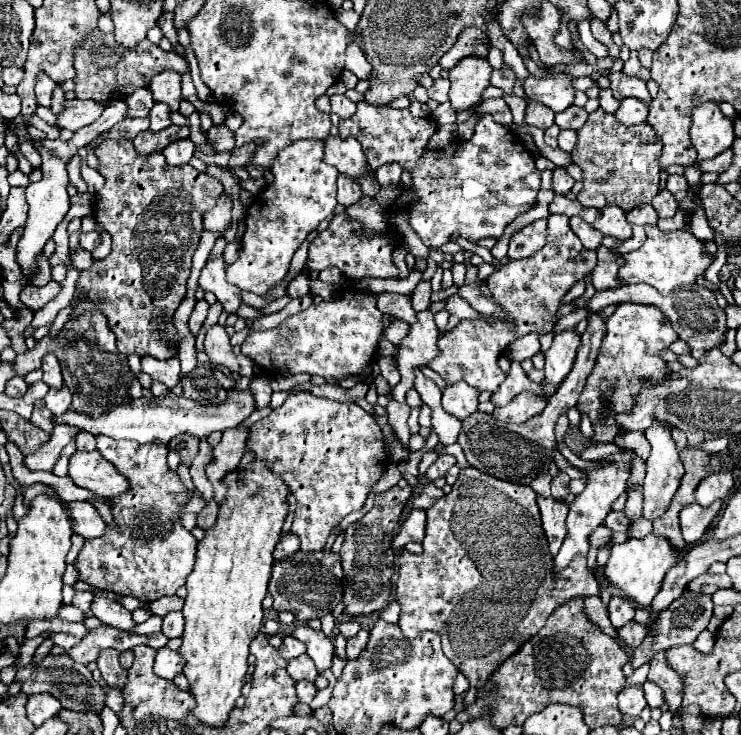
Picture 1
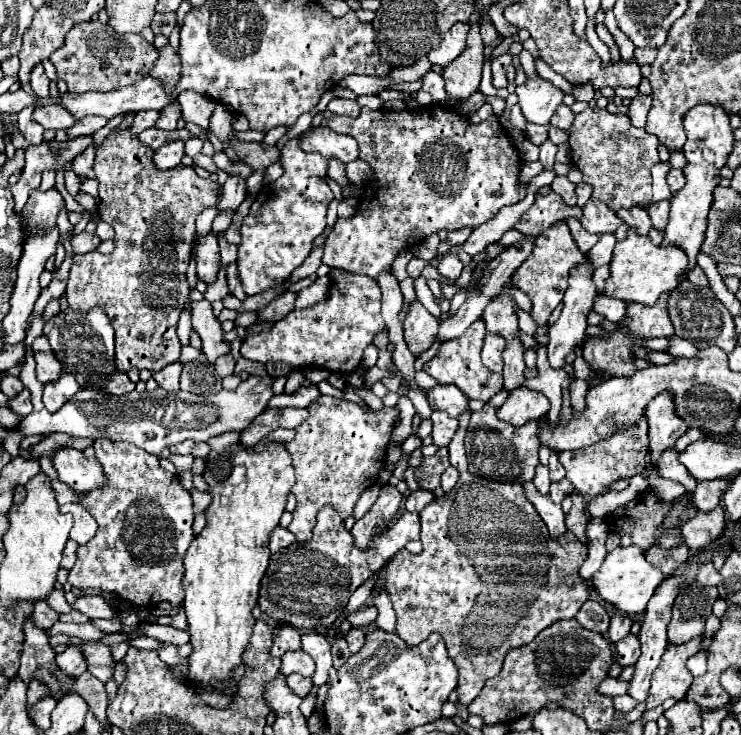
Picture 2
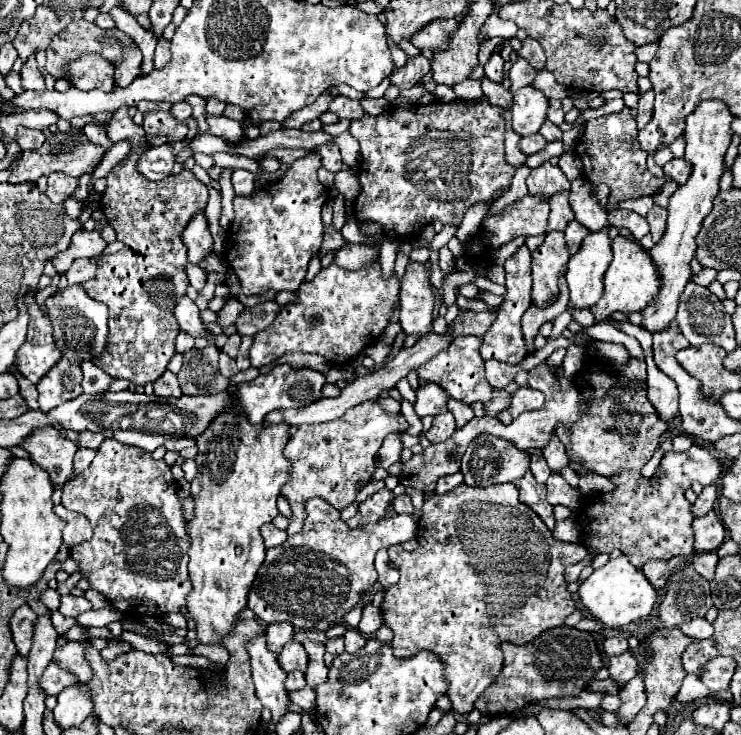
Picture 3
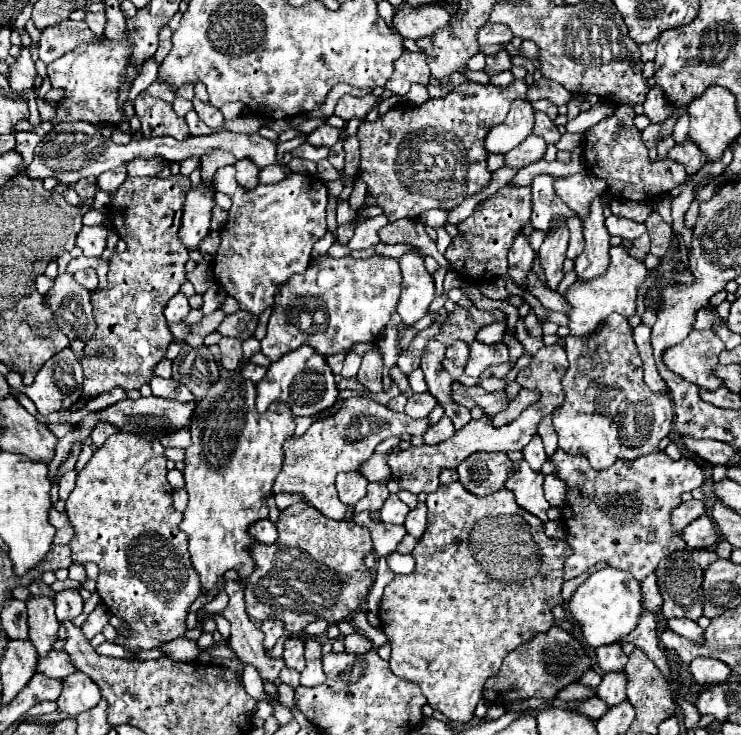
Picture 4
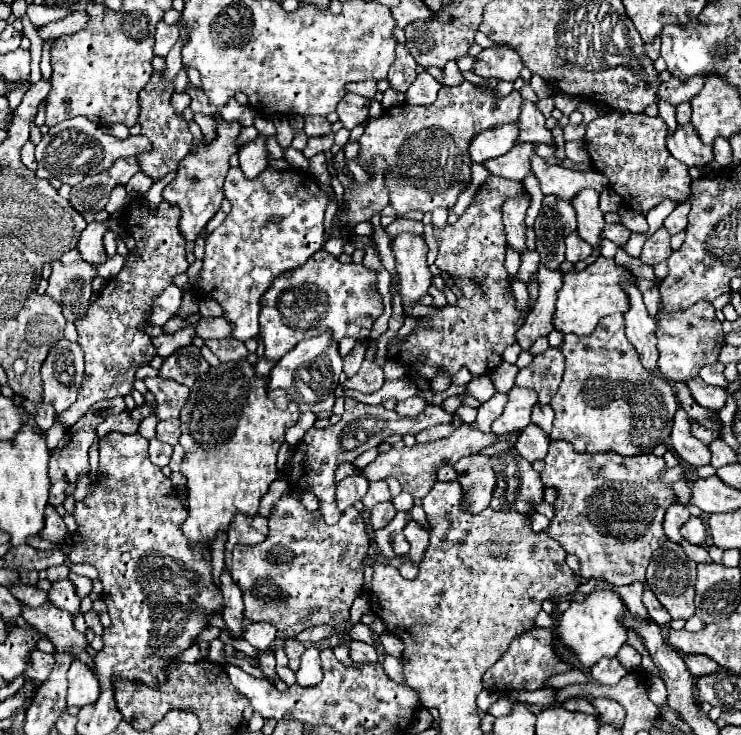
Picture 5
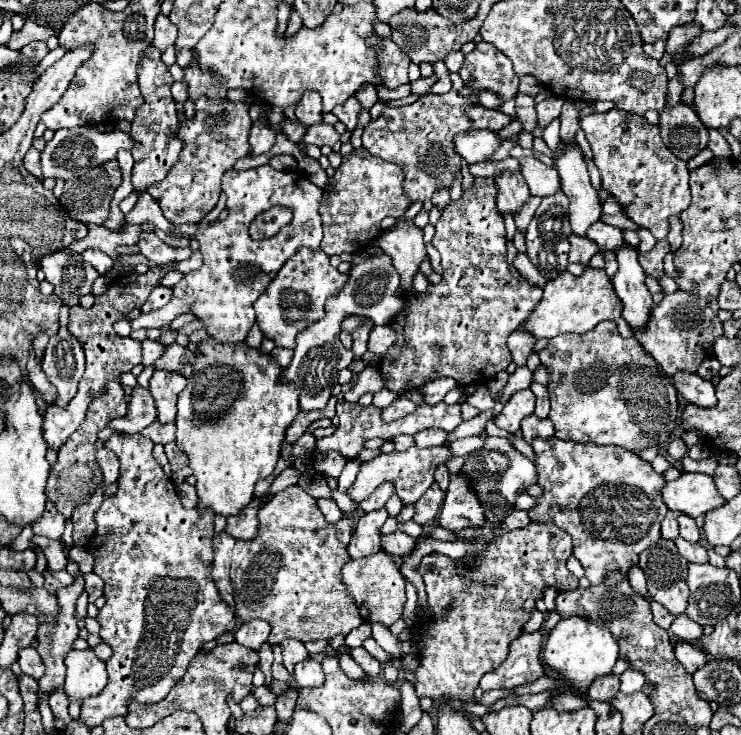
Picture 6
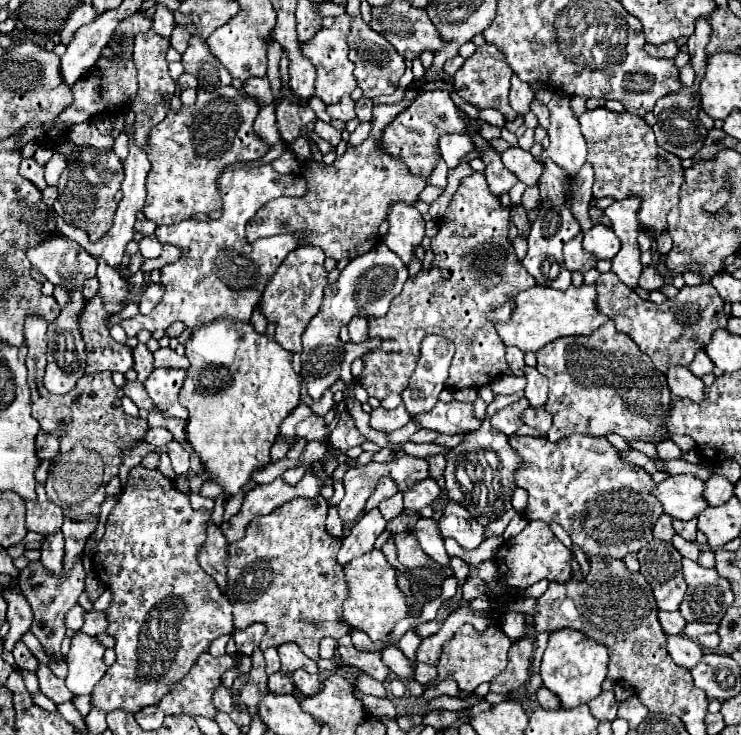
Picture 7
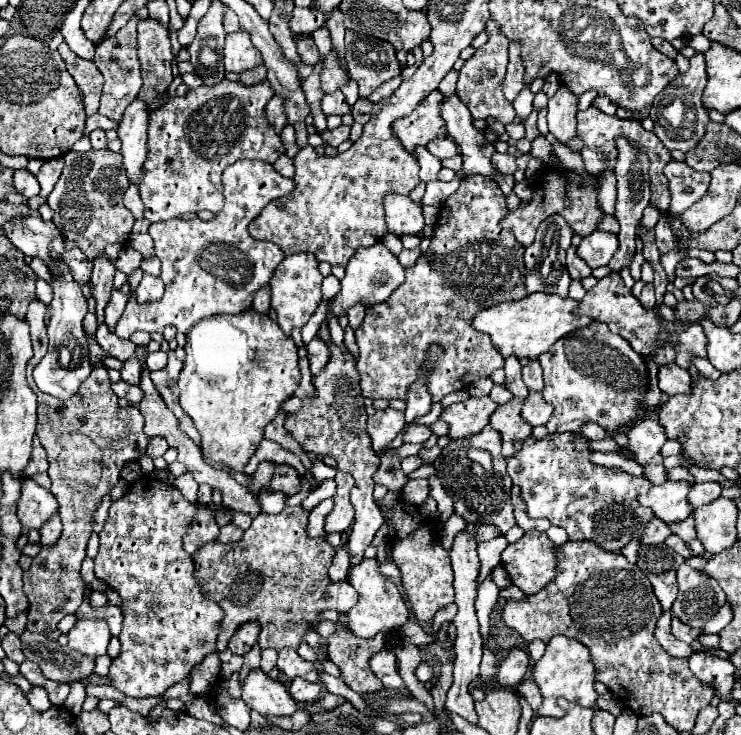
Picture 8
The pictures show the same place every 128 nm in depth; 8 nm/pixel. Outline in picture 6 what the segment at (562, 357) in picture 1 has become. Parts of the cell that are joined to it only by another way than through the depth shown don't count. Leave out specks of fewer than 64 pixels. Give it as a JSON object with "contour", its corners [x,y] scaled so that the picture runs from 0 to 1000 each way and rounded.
{"contour":[[[761,193],[758,210],[745,218],[756,237],[758,261],[769,272],[767,297],[772,305],[772,316],[780,321],[791,321],[791,313],[802,302],[807,302],[812,278],[796,250],[794,226],[791,226],[785,201],[777,193]]]}

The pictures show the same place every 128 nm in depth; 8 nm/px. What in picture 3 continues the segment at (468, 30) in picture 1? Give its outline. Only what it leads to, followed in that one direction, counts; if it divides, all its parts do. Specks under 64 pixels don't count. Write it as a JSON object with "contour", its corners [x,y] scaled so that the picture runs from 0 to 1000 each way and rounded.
{"contour":[[[583,27],[578,30],[567,44],[561,44],[561,49],[556,49],[556,60],[561,65],[578,65],[578,68],[591,68],[599,65],[599,60],[605,60],[605,49],[607,44],[613,44],[618,38],[618,27]]]}

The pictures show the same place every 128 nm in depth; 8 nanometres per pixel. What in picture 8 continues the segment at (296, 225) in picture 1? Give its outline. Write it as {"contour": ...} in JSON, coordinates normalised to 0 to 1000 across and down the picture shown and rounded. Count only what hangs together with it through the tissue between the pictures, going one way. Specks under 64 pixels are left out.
{"contour":[[[321,218],[302,231],[300,245],[305,278],[286,299],[232,297],[202,305],[200,318],[208,327],[208,346],[219,356],[216,376],[224,386],[224,397],[206,414],[189,415],[175,403],[157,441],[159,460],[175,460],[184,449],[200,454],[219,452],[224,441],[238,444],[240,452],[254,452],[254,446],[273,433],[329,424],[340,414],[345,395],[367,378],[383,346],[367,329],[343,327],[335,318],[335,305],[362,275],[394,261],[397,248],[378,239],[364,223],[348,218]]]}

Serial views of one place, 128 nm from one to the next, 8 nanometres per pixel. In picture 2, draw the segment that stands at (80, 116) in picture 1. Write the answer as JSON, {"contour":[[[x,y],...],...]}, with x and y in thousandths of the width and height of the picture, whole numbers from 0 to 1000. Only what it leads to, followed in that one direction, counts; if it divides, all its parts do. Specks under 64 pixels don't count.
{"contour":[[[62,144],[62,147],[49,147],[43,152],[43,163],[57,169],[59,174],[70,174],[70,177],[89,177],[94,171],[103,169],[103,161],[86,150],[84,144]]]}

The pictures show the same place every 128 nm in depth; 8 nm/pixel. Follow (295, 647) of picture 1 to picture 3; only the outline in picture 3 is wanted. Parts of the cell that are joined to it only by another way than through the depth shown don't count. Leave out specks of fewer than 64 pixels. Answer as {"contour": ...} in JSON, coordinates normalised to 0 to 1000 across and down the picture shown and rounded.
{"contour":[[[370,846],[359,852],[359,868],[362,868],[362,884],[378,890],[383,876],[397,871],[397,854],[389,846]]]}

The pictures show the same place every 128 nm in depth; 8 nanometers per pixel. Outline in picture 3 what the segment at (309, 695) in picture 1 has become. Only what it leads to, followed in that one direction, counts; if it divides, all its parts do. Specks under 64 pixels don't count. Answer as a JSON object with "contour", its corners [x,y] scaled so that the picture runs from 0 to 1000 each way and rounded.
{"contour":[[[405,912],[389,917],[389,922],[386,922],[386,936],[389,939],[405,939],[410,933],[413,933],[413,925],[410,925],[410,917]]]}

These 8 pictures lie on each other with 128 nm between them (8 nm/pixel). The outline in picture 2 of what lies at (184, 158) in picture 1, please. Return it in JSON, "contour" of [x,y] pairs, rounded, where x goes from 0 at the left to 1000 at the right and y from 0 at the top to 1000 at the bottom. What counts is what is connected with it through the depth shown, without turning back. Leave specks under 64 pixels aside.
{"contour":[[[232,193],[232,196],[221,196],[219,201],[213,201],[208,207],[205,220],[213,231],[229,231],[243,223],[246,212],[248,212],[248,193]]]}

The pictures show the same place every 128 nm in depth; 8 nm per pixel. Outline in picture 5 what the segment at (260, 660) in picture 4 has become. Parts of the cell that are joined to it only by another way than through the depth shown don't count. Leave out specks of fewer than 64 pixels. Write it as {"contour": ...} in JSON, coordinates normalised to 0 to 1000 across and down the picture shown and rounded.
{"contour":[[[302,773],[297,781],[297,803],[302,811],[302,830],[300,841],[305,852],[313,857],[316,865],[327,865],[327,852],[329,852],[329,822],[327,822],[327,805],[310,786],[310,778]]]}

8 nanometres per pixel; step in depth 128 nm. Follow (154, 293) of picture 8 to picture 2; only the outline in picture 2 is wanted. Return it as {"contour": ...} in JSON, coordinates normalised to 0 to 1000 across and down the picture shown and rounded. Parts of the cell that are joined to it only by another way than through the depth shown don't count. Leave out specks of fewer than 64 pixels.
{"contour":[[[281,408],[259,411],[256,424],[259,424],[259,446],[262,446],[262,452],[267,452],[267,457],[273,463],[273,479],[275,479],[278,490],[291,493],[291,487],[308,482],[310,468],[302,460],[297,438],[286,427],[286,414]]]}

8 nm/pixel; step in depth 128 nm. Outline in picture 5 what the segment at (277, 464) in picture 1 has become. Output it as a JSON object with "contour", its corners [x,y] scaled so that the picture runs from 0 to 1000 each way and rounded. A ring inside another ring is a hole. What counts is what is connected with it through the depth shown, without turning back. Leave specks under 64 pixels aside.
{"contour":[[[467,541],[467,558],[462,563],[462,571],[451,580],[443,580],[437,585],[426,585],[426,582],[418,582],[413,588],[413,593],[408,596],[394,629],[383,637],[383,642],[389,645],[391,656],[405,661],[408,667],[418,667],[429,675],[432,680],[432,697],[437,702],[437,707],[443,713],[453,713],[459,707],[459,694],[453,688],[453,678],[451,678],[451,669],[453,669],[453,656],[451,656],[451,639],[456,637],[456,631],[462,629],[475,629],[480,626],[483,618],[494,615],[497,610],[505,610],[510,607],[513,601],[518,601],[524,593],[529,590],[564,590],[580,580],[591,580],[591,577],[605,577],[610,574],[610,566],[607,561],[599,558],[599,552],[583,552],[578,550],[575,558],[559,569],[548,569],[548,566],[540,566],[534,563],[532,558],[518,558],[513,550],[510,552],[497,552],[497,550],[489,550],[478,541]],[[402,629],[405,629],[405,639],[408,639],[408,650],[402,653]]]}

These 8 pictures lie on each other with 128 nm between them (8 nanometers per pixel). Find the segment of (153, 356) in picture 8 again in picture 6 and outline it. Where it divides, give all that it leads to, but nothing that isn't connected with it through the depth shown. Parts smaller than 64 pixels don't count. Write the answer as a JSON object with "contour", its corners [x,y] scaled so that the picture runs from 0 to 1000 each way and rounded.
{"contour":[[[229,468],[224,471],[221,482],[211,490],[208,501],[211,503],[229,503],[229,506],[243,506],[248,512],[259,509],[259,490],[262,490],[262,479],[256,479],[248,471],[240,468]]]}

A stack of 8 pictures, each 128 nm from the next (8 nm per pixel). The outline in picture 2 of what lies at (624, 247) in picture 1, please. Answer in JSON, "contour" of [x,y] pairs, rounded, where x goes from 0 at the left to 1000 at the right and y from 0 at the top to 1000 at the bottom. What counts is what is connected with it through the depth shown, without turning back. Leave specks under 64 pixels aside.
{"contour":[[[818,359],[815,362],[806,365],[802,369],[800,381],[807,392],[807,400],[812,400],[812,397],[815,396],[815,386],[818,378],[821,378],[822,376],[822,365],[823,365],[822,359]]]}

